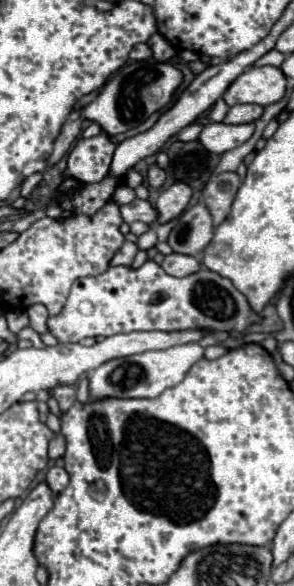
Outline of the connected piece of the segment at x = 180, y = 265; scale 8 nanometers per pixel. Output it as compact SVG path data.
M169 254L165 256L161 268L169 272L171 276L189 276L201 268L201 262L197 256L187 256L187 254Z

